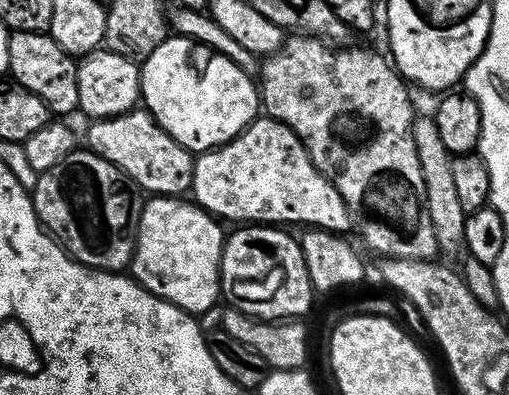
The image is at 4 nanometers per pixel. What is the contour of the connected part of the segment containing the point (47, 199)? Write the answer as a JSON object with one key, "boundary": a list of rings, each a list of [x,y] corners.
{"boundary":[[[75,148],[71,154],[64,156],[64,160],[39,173],[32,197],[39,222],[49,231],[54,241],[83,266],[90,266],[94,270],[122,272],[133,263],[134,240],[138,236],[144,194],[114,162],[101,158],[89,148]]]}

